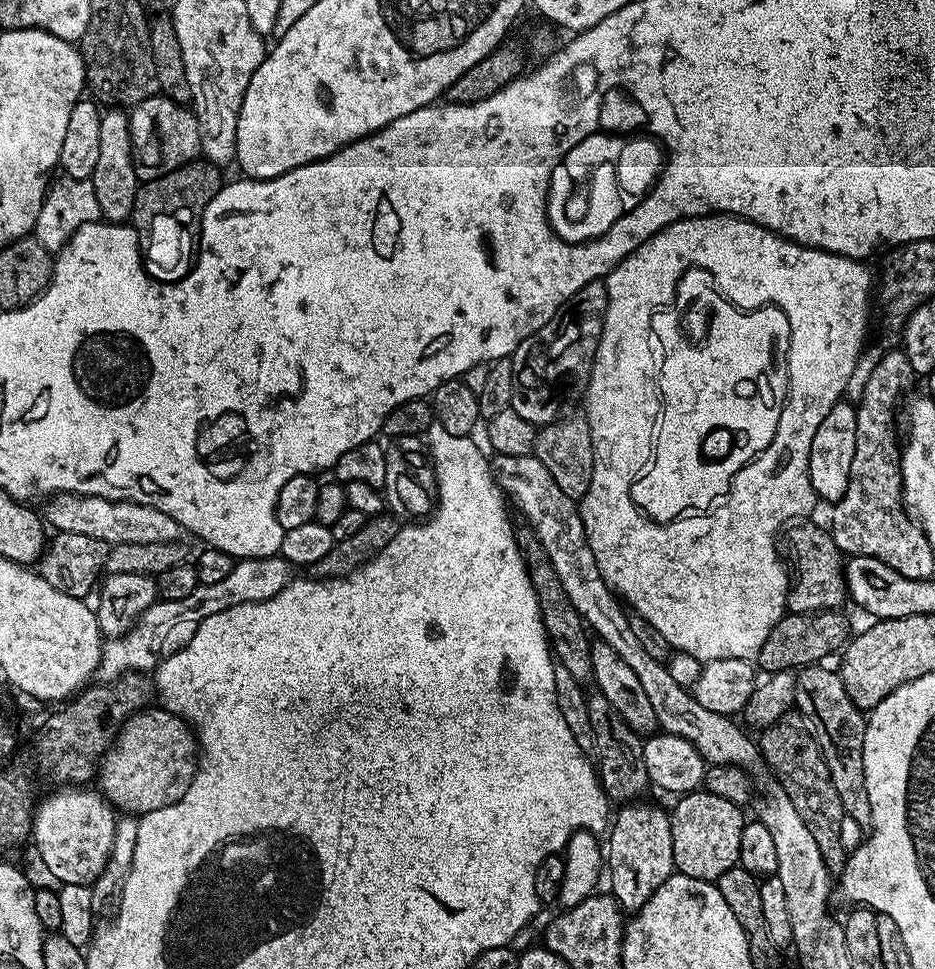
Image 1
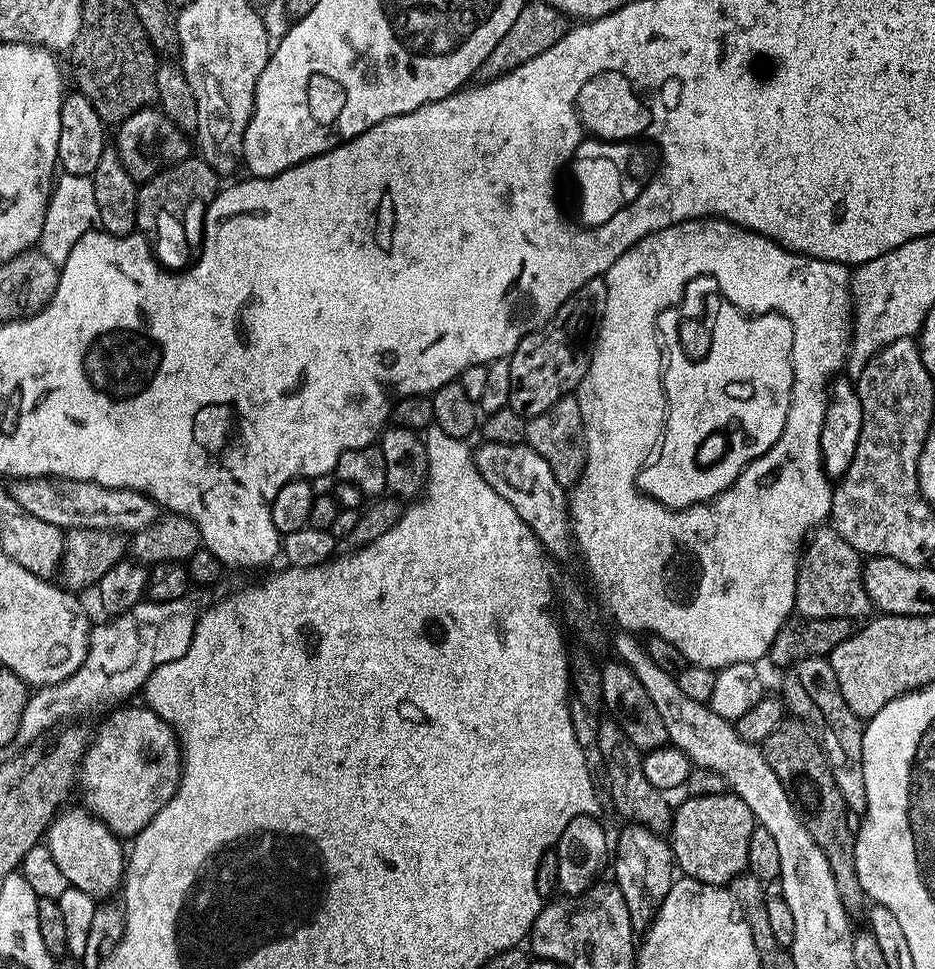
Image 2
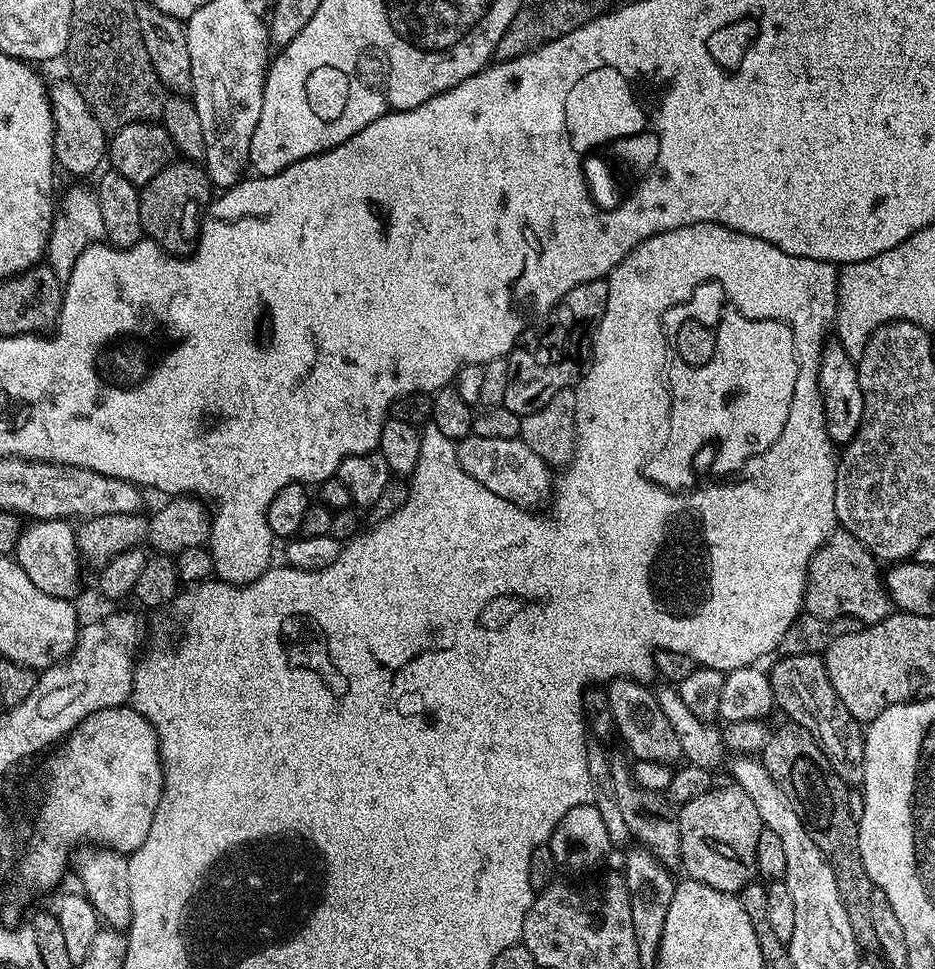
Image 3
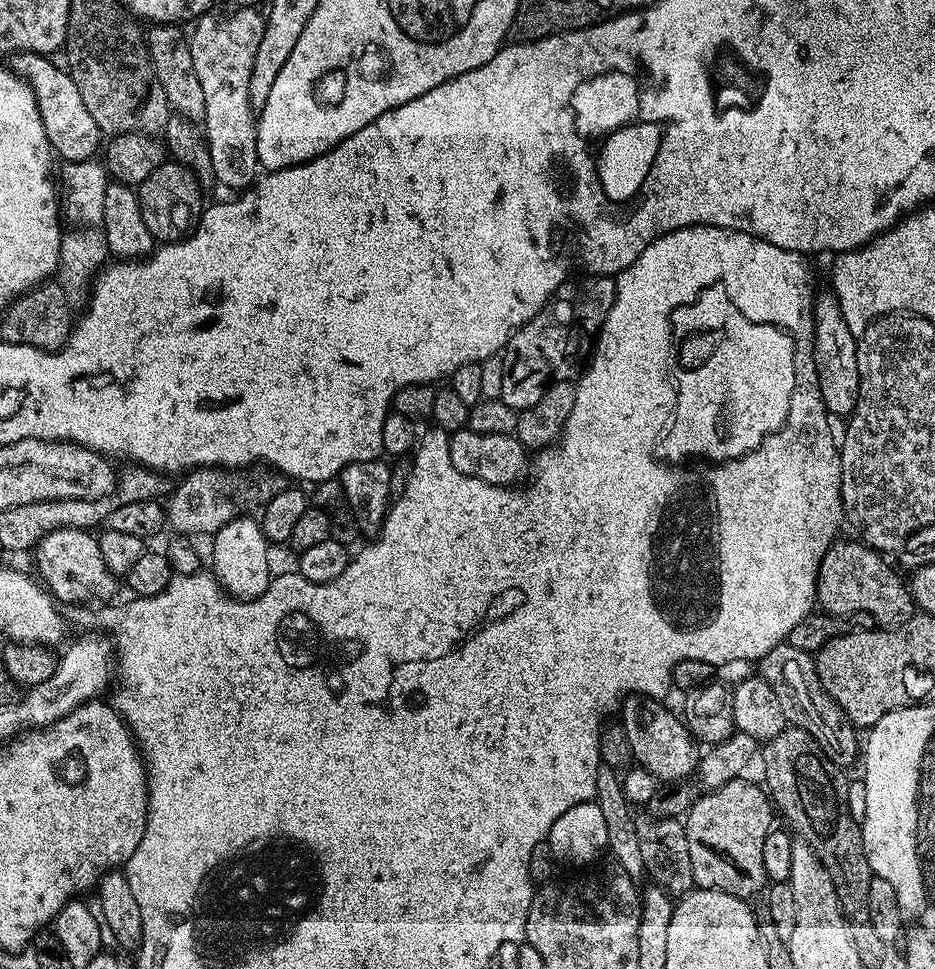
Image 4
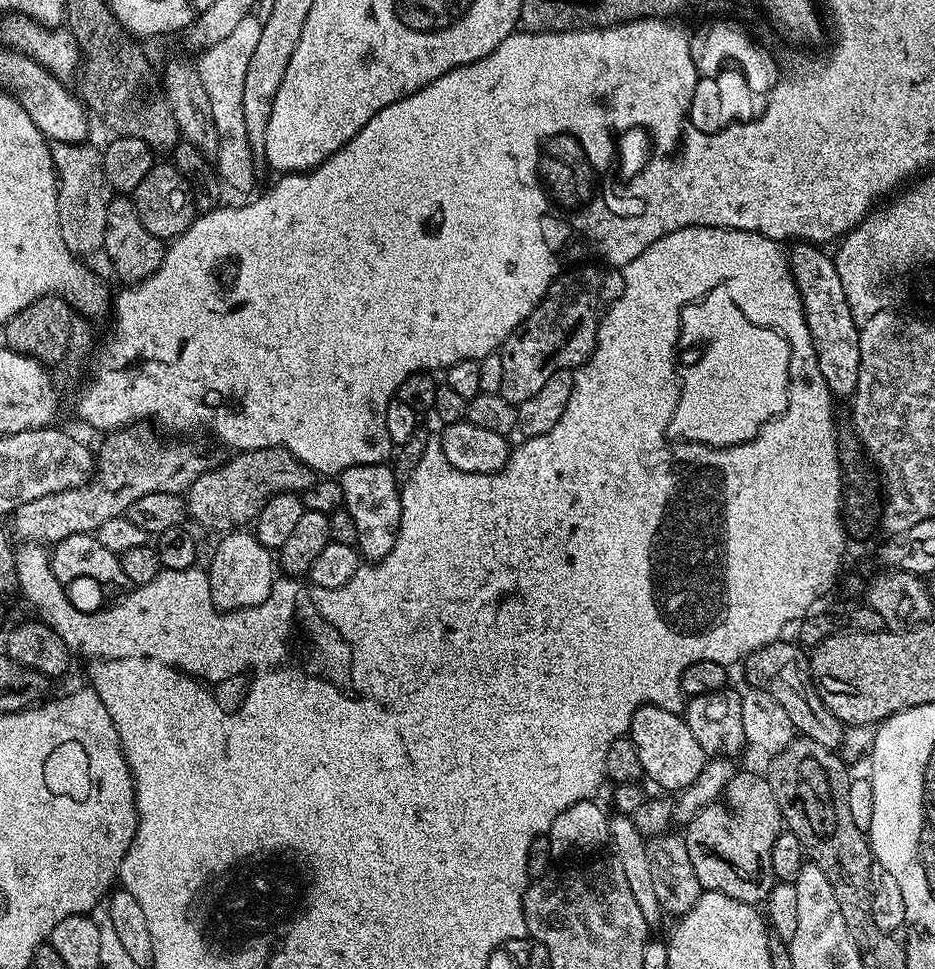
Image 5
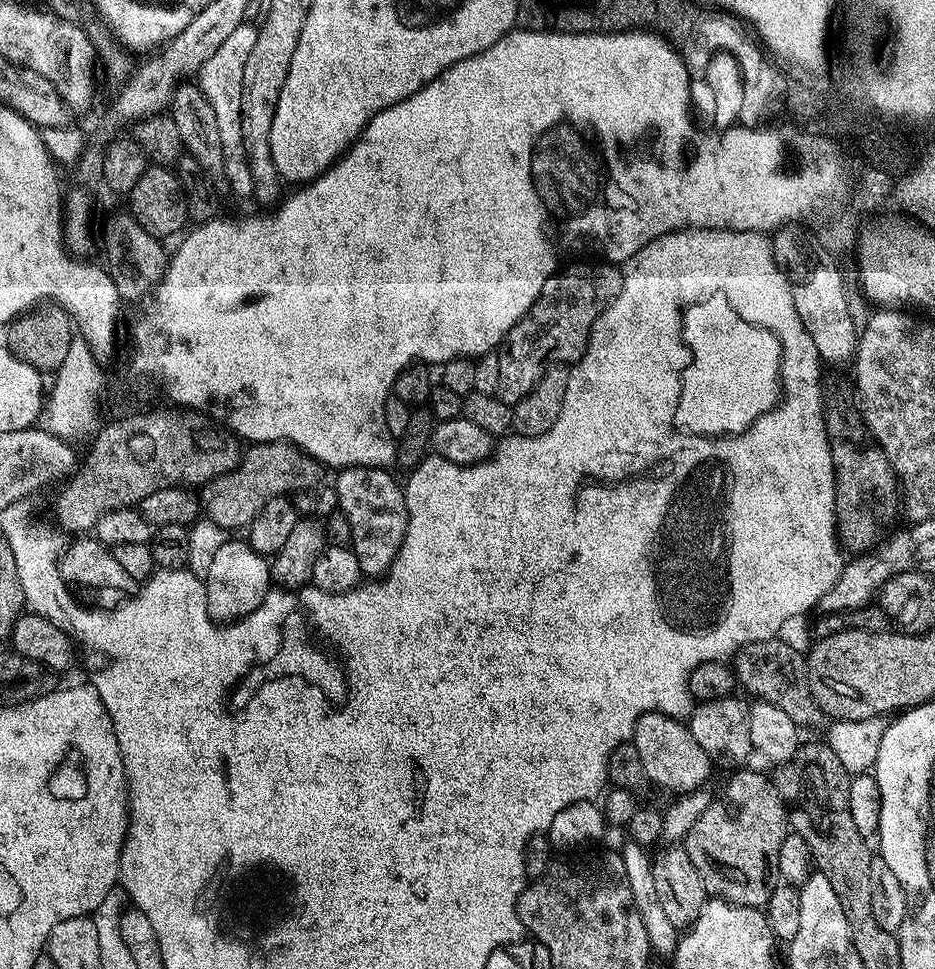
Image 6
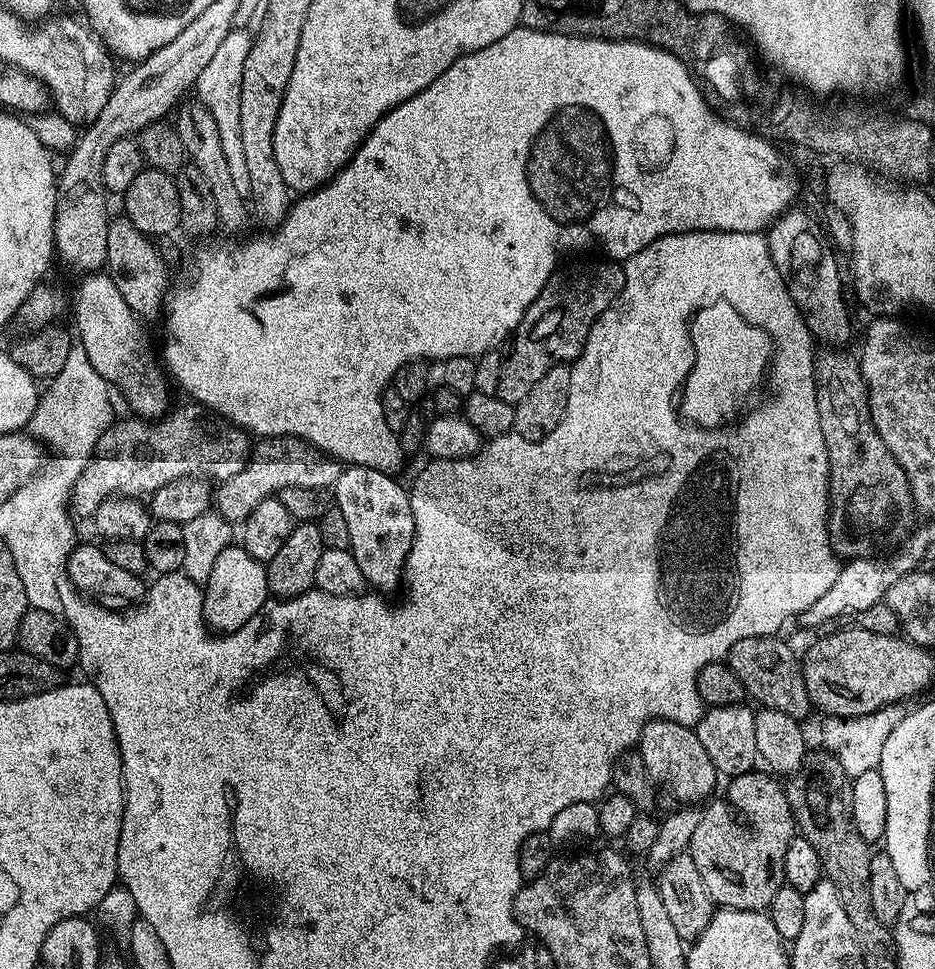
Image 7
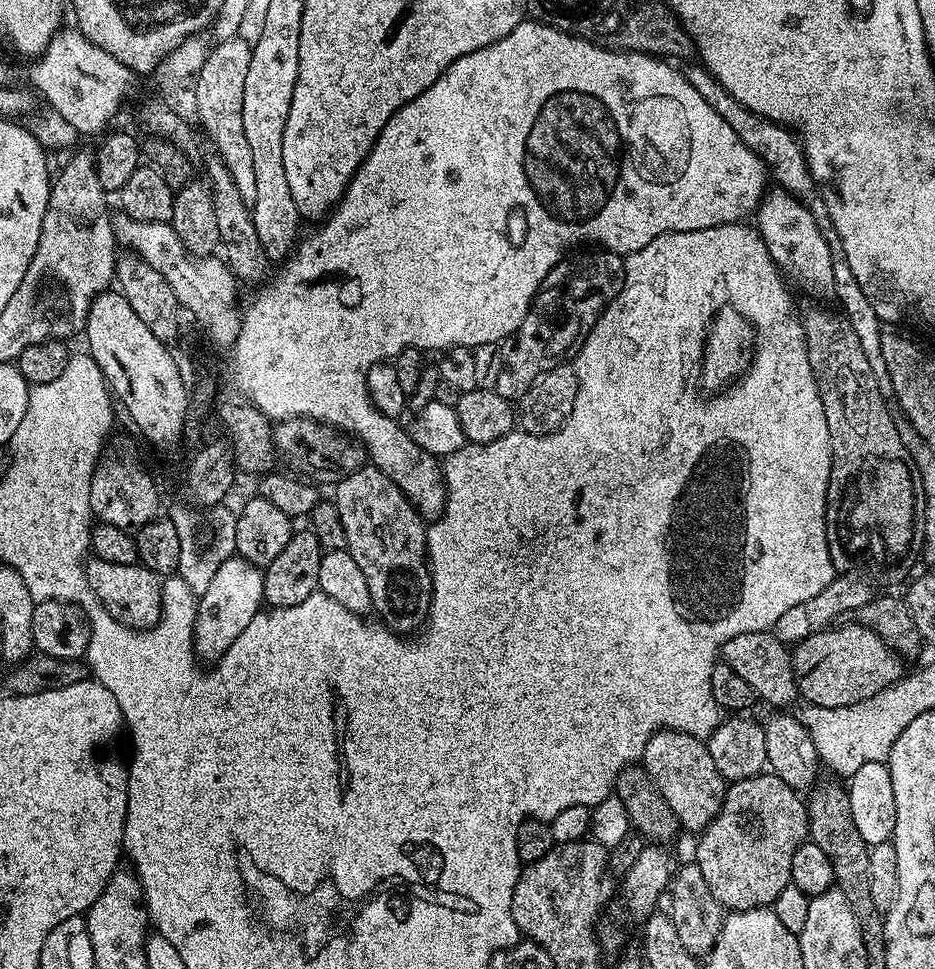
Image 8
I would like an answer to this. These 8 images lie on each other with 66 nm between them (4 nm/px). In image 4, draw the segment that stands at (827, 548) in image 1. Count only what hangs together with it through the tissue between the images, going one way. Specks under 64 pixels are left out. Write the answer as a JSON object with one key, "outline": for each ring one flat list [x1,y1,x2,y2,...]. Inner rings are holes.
{"outline":[[837,539,820,563,816,575,817,605,829,616,850,618,855,612,865,612,884,630,905,624,914,615,912,594,905,577,903,580,877,549,860,540,844,539]]}

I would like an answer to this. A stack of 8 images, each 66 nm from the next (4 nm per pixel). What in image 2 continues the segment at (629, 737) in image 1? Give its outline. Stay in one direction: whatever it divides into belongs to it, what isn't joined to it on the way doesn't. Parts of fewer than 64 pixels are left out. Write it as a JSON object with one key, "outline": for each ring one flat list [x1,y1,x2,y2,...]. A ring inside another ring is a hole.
{"outline":[[611,718,605,719,598,730,598,745,606,770,607,799,612,799,613,806,625,816,625,821,646,826,651,832,667,833,672,827,673,805,668,805,669,797,665,793,646,782,642,770,643,755,634,742,626,738,622,726]]}

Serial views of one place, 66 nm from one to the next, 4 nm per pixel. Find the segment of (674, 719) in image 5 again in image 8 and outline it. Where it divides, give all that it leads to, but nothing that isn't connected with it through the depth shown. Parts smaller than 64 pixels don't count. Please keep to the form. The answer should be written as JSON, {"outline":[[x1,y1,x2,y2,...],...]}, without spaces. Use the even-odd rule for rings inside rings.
{"outline":[[671,730,656,732,646,742,642,763,685,829,699,833,716,817,724,800,726,781,718,774,718,766,714,766,714,758,710,758,710,750,701,737]]}

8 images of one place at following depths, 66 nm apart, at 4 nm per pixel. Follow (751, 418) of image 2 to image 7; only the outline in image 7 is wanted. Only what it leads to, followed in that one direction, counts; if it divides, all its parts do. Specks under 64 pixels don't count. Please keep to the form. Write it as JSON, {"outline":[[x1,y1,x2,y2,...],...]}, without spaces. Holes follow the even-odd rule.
{"outline":[[715,300,705,308,699,308,693,317,692,345,696,351,694,366,684,379,684,397,680,403,680,413,685,420,699,421,701,424,719,426,720,423,730,422,736,412,756,391,760,383,765,383,770,372,773,346,772,338,765,329,754,326,728,300]]}

